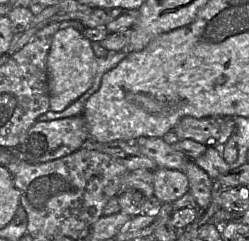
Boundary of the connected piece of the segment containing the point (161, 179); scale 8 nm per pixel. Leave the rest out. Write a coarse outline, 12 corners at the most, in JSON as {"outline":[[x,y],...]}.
{"outline":[[154,170],[154,196],[173,203],[187,192],[182,171]]}

